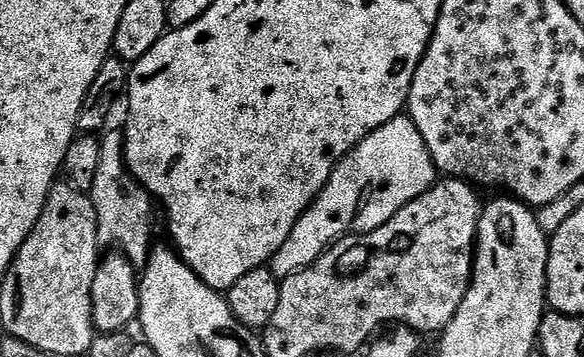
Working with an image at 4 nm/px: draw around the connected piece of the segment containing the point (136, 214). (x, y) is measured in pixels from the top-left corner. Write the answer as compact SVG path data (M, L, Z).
M108 129L100 137L98 171L88 197L95 208L98 243L125 253L134 267L142 268L153 246L153 208L151 197L144 187L133 179L125 165L125 136L122 129Z

